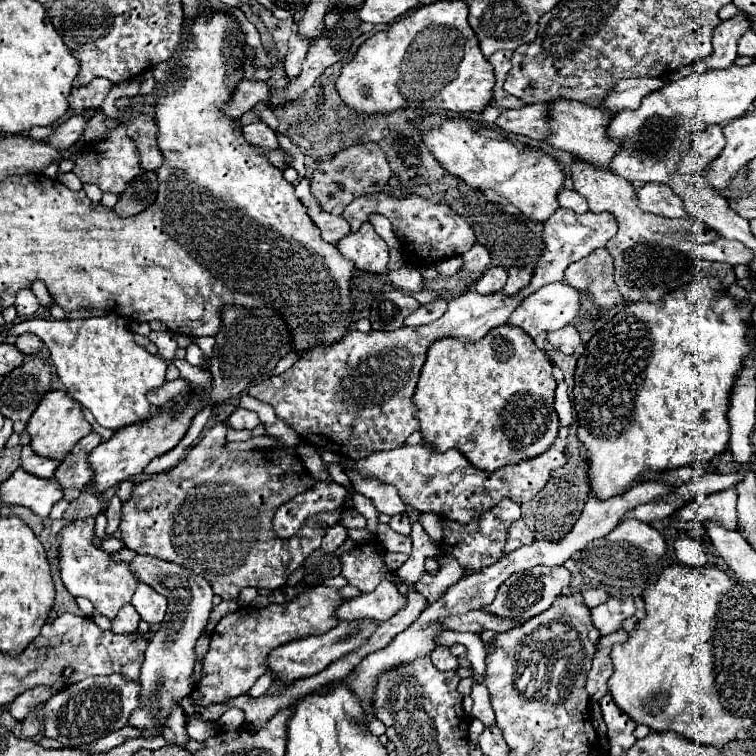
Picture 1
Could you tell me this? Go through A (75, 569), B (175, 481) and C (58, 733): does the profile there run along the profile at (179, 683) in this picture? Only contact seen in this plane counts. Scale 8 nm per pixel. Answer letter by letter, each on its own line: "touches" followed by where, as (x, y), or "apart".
A: touches (134, 573)
B: touches (183, 566)
C: touches (139, 702)

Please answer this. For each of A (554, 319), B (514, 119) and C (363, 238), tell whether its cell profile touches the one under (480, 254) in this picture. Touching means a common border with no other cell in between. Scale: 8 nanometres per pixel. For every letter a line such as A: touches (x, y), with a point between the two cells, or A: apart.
A: apart
B: apart
C: apart

